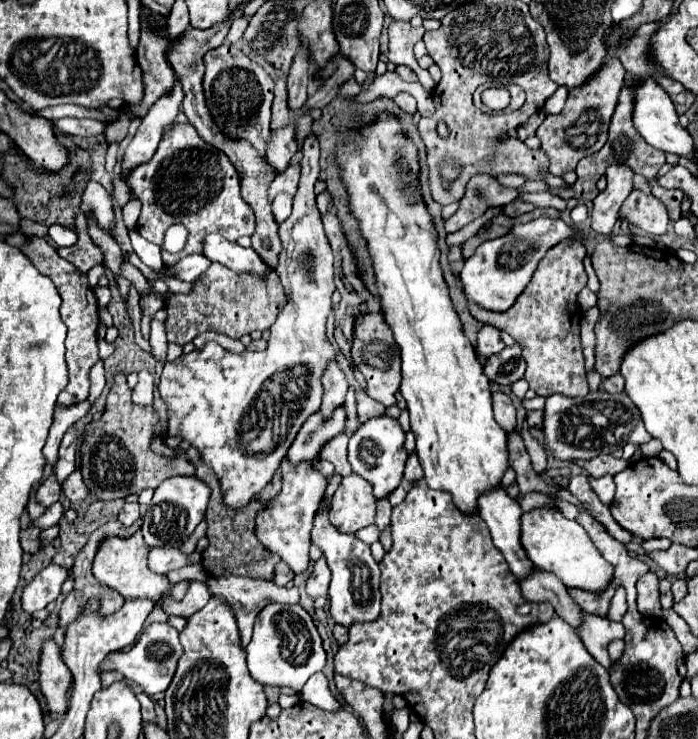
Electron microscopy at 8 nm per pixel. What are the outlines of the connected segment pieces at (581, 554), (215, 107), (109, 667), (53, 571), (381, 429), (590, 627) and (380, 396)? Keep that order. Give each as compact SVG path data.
M557 505L537 507L521 517L521 545L531 559L531 563L543 571L555 573L567 587L579 587L585 591L601 591L609 585L609 577L613 575L613 567L603 561L597 553L593 541L585 529L577 523L567 519Z
M223 43L217 49L211 49L205 57L205 77L203 91L207 107L211 111L213 123L223 131L225 137L233 141L251 141L261 157L267 153L269 119L271 119L271 101L273 101L273 79L245 53L229 43Z
M153 623L147 629L143 629L139 641L129 651L111 651L101 663L99 663L99 675L117 671L121 673L129 683L135 683L145 691L147 695L161 693L169 687L177 661L181 657L181 643L179 643L179 631L171 627L169 623Z
M47 565L25 589L23 589L23 609L35 613L45 609L61 593L61 585L67 581L67 569L61 565Z
M387 415L365 421L349 437L349 463L353 467L353 473L361 475L373 485L375 497L387 497L401 483L403 467L407 461L407 451L403 443L405 443L405 431L401 429L397 419L387 417Z
M587 611L581 615L581 627L579 627L579 637L585 643L587 651L605 667L609 669L611 659L607 655L607 645L615 639L625 637L625 629L621 623L615 623L607 617L597 617Z
M367 313L355 317L355 331L351 339L351 361L357 365L357 369L363 373L367 381L367 393L383 403L385 407L395 403L395 393L401 383L401 357L397 353L397 345L393 341L391 329L385 327L381 321L381 313Z

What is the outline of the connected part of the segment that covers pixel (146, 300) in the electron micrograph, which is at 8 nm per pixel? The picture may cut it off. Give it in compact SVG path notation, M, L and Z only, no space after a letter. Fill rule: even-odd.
M151 295L151 297L141 297L141 309L143 309L143 315L153 317L153 315L155 315L161 307L163 307L163 301L161 301L157 295Z

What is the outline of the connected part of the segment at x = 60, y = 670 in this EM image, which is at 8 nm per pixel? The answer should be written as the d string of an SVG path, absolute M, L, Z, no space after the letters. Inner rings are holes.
M45 641L43 653L41 653L41 663L39 663L39 683L41 691L47 697L49 711L55 717L63 715L67 709L67 699L65 693L71 683L71 671L63 665L63 659L59 655L59 649L55 641Z

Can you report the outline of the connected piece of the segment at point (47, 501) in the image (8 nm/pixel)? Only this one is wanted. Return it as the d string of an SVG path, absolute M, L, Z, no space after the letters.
M51 475L51 477L45 479L45 483L39 485L39 489L37 489L37 493L35 493L35 499L37 499L39 505L49 507L51 503L59 501L59 493L61 493L61 485L59 485L57 479Z

